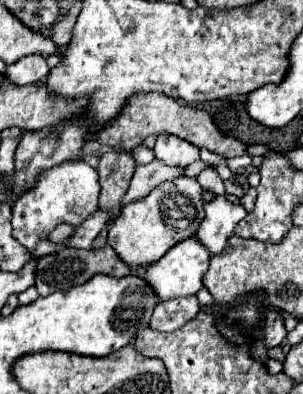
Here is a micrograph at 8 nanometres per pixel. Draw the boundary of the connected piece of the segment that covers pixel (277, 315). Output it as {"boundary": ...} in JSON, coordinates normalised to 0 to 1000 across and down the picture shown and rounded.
{"boundary":[[[884,787],[871,797],[871,822],[865,822],[865,838],[871,838],[871,868],[884,883],[904,883],[917,873],[931,873],[931,863],[944,858],[944,827],[937,827],[937,807],[931,807],[931,792],[917,787]]]}

